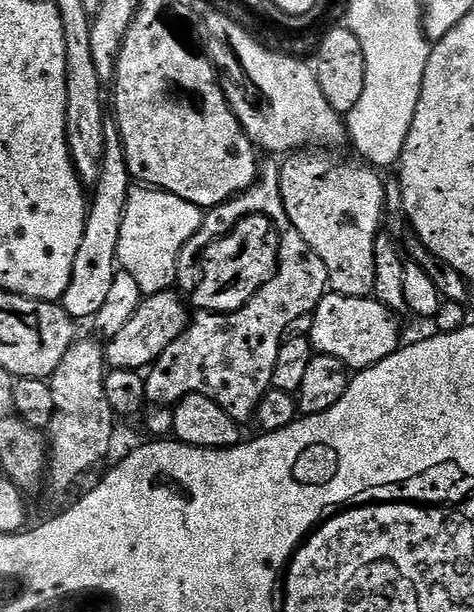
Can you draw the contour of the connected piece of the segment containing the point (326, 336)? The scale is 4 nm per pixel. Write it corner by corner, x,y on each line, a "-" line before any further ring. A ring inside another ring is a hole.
328,292
316,305
308,338
313,350
321,356
338,358
352,371
369,369
401,348
400,319
374,297
343,296

